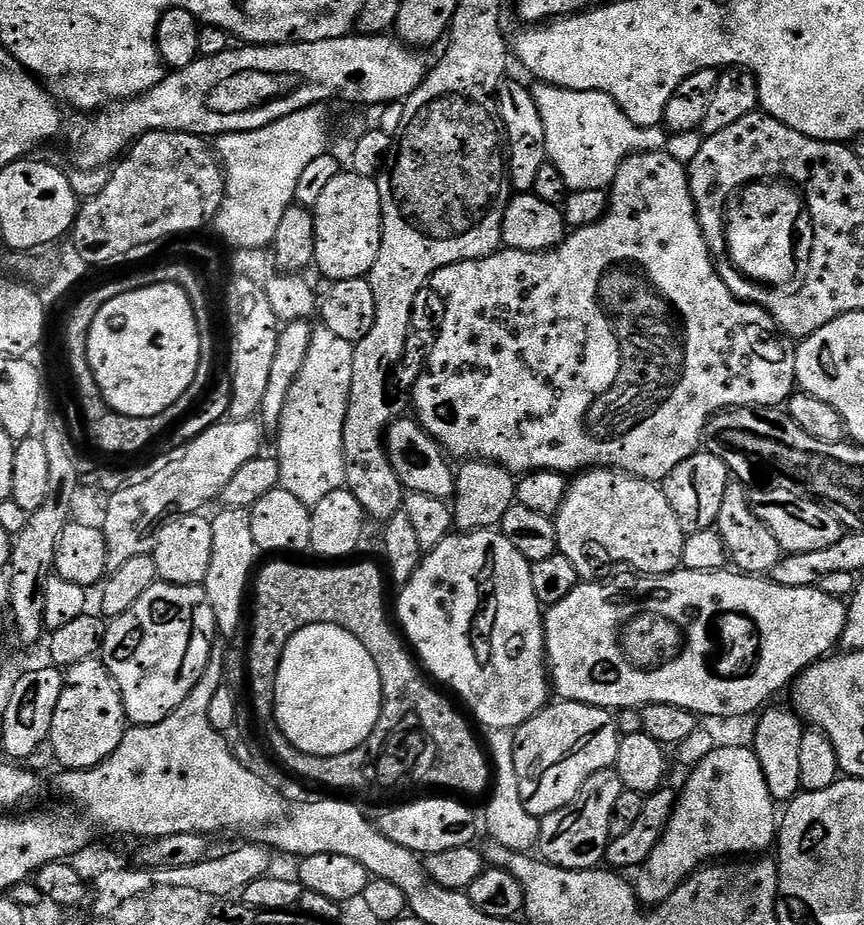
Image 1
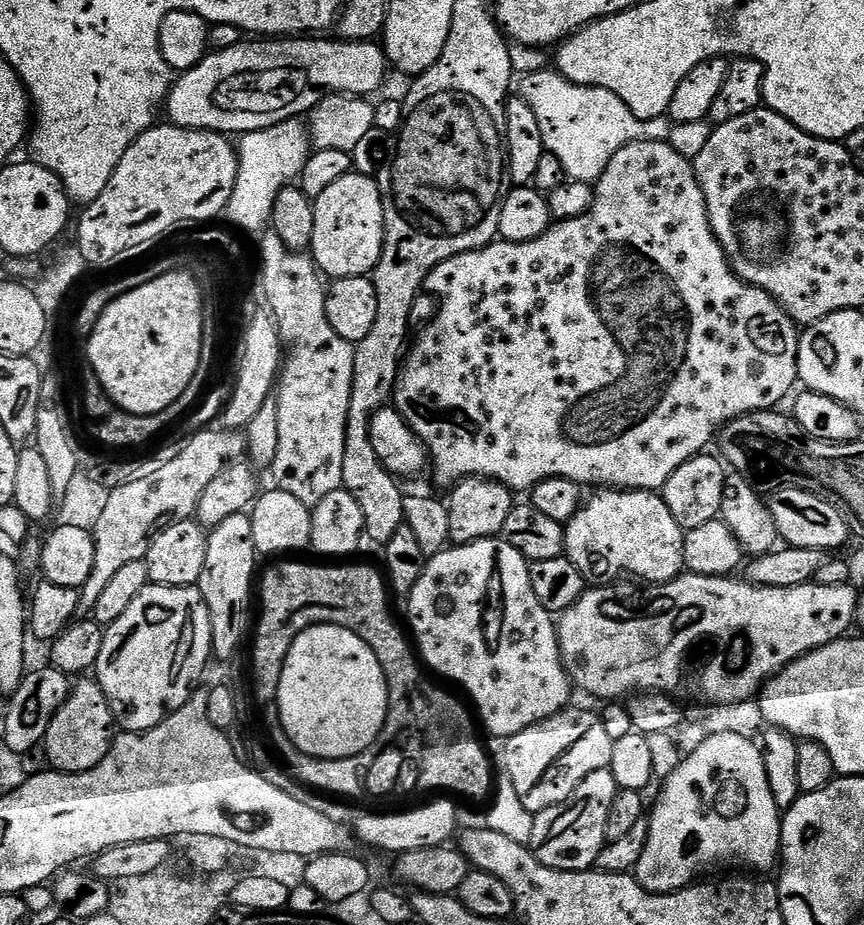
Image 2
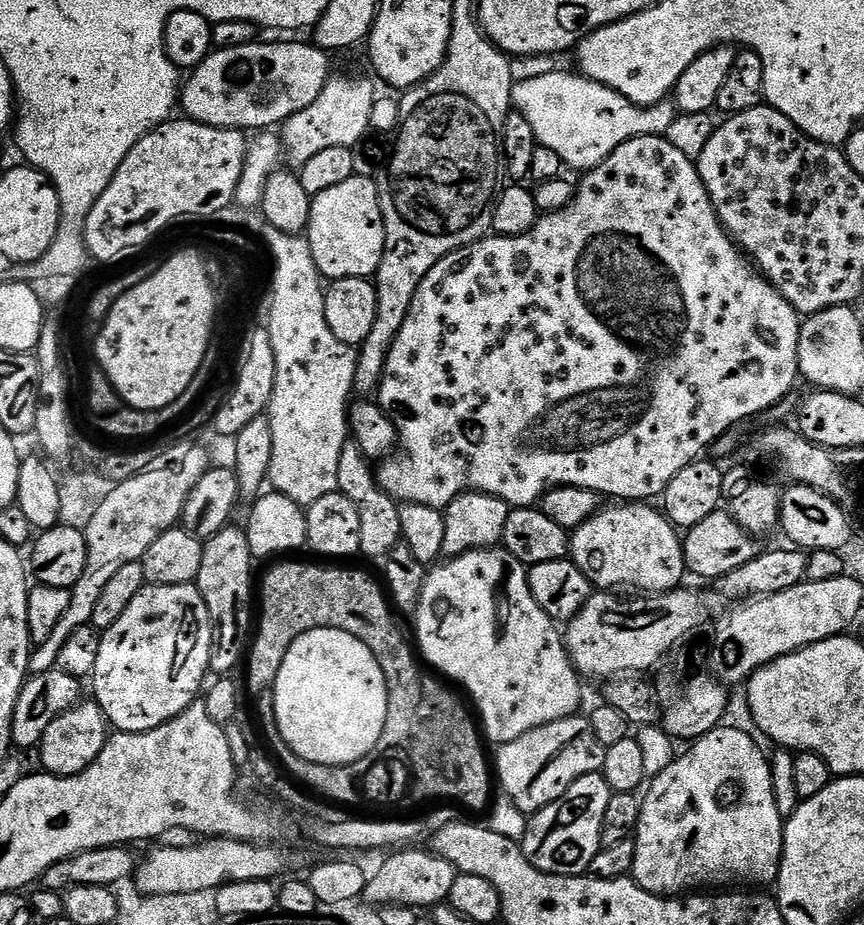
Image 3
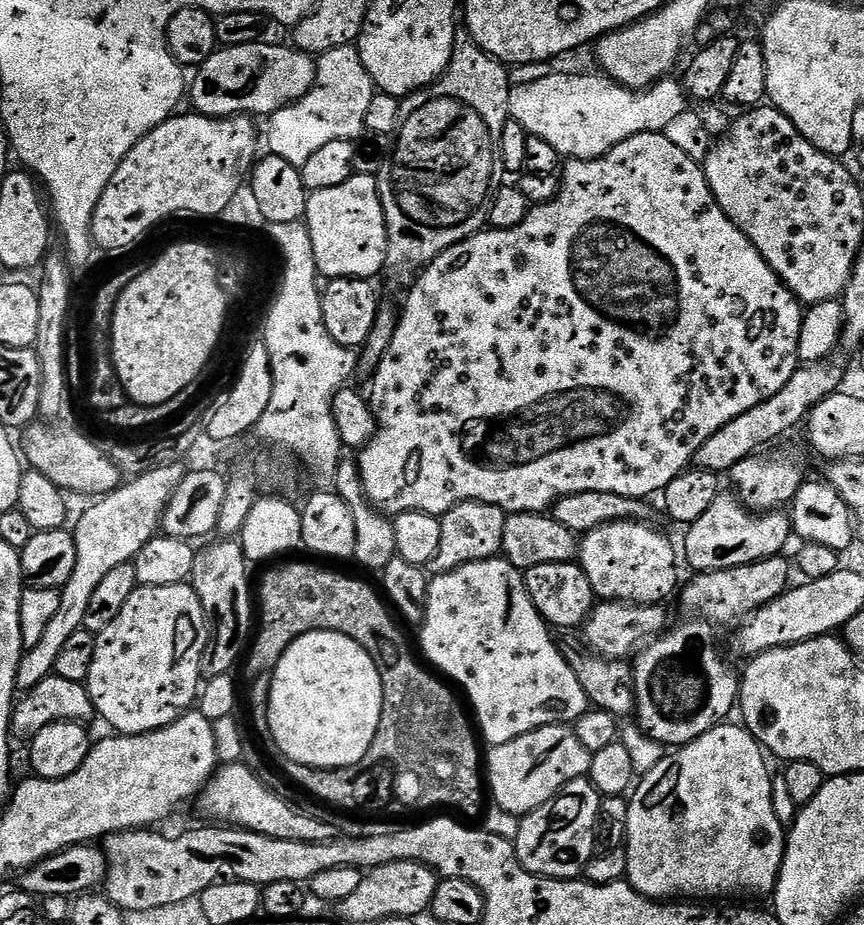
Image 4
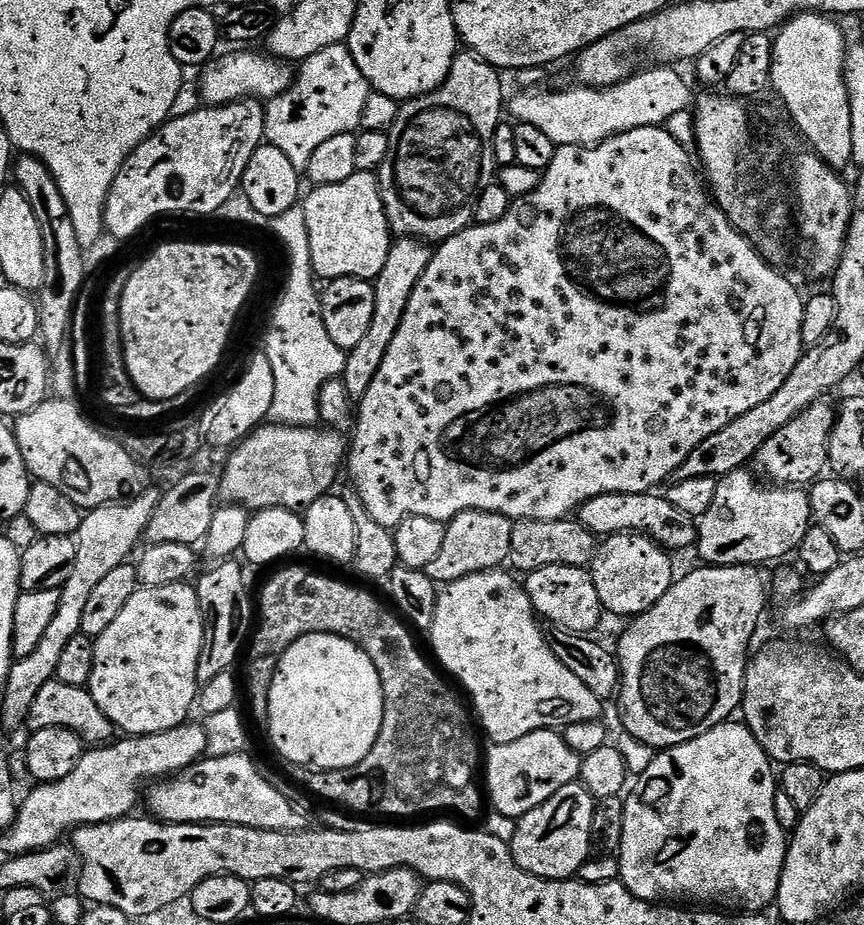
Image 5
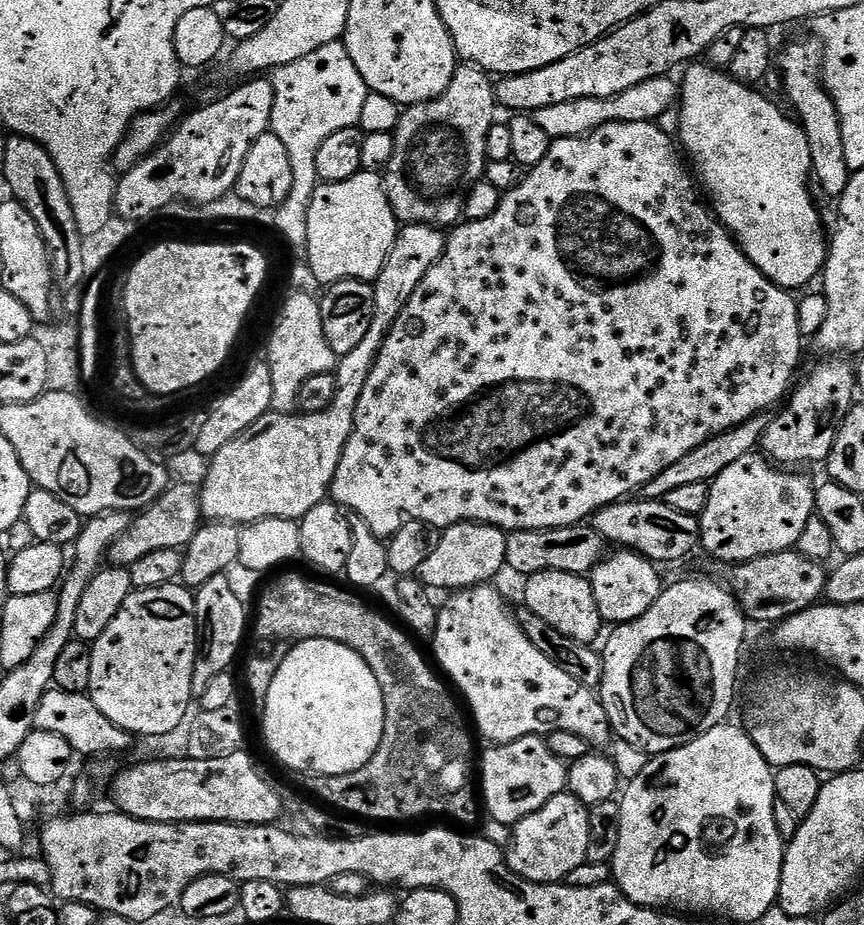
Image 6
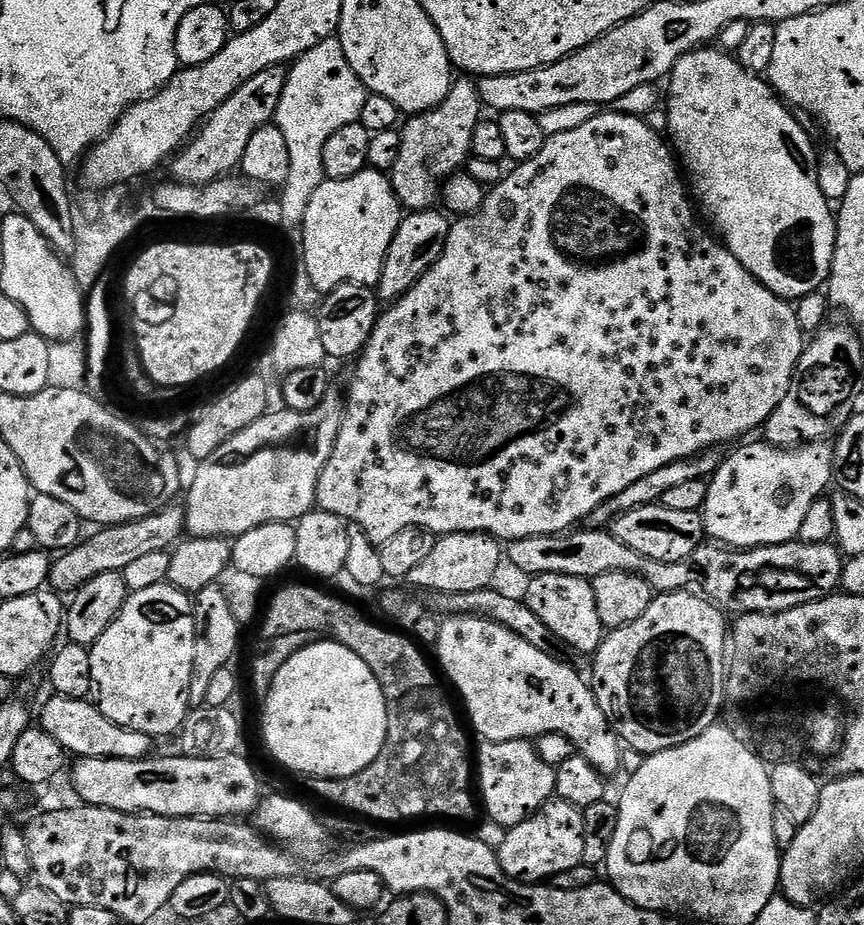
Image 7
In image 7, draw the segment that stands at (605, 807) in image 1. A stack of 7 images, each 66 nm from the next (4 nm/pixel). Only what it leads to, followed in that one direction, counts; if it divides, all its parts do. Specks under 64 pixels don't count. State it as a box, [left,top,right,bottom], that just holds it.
[498,798,584,882]

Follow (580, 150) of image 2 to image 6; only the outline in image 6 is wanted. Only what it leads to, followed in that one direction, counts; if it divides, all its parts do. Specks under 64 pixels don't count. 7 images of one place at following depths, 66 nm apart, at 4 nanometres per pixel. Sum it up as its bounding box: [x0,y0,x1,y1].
[534,75,678,138]

